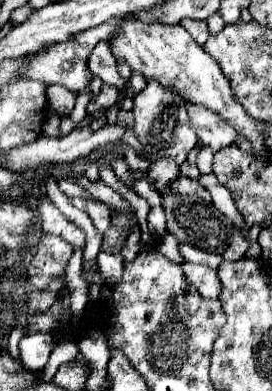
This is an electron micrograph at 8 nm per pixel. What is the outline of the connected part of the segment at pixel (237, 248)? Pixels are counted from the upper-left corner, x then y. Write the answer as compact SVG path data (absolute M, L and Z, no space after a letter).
M233 230L233 240L231 240L231 248L223 254L223 258L225 260L229 260L229 262L237 262L237 260L241 260L241 258L245 258L245 254L247 254L247 248L249 248L249 244L247 244L247 240L237 232L237 230Z

